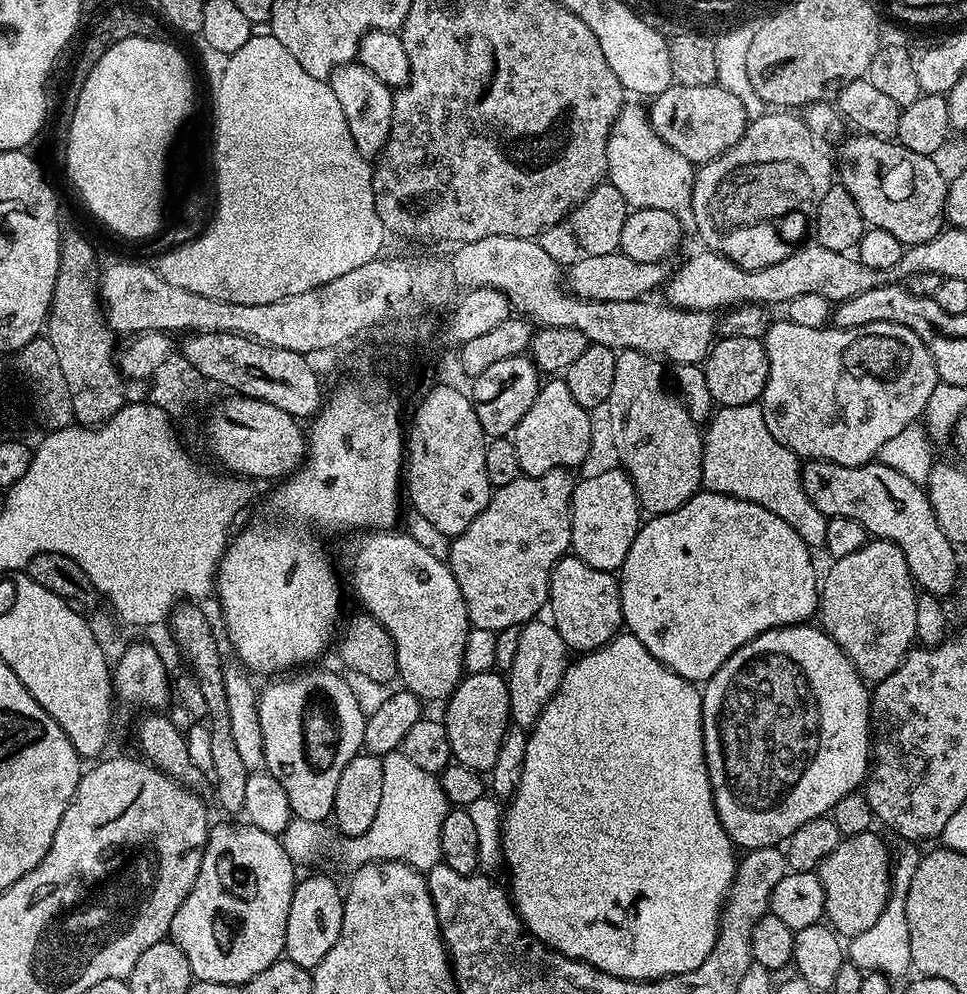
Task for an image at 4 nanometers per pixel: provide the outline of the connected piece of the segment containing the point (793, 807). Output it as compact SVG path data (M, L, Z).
M811 623L794 624L791 628L775 628L763 632L758 638L744 644L722 665L702 688L702 730L704 731L704 757L712 787L712 797L718 818L740 850L770 848L787 841L788 837L806 822L831 813L832 807L846 794L857 791L867 781L872 755L872 725L870 723L870 688L850 658L823 627L811 628Z

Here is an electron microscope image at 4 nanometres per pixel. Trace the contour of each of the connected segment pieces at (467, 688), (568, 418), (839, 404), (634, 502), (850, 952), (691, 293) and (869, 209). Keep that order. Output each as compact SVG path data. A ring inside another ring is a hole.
M496 670L482 674L467 673L461 679L458 687L452 691L451 696L448 697L446 707L448 709L442 713L442 719L446 726L446 734L450 738L453 761L467 768L472 768L475 772L487 773L498 758L500 743L510 723L510 694L508 693L507 679Z
M562 378L543 381L530 410L522 414L518 426L510 434L518 466L526 476L541 476L557 470L573 470L588 456L592 448L592 420L589 409L584 408L570 394L570 386Z
M780 318L777 324L776 321L769 323L768 333L765 334L763 341L764 348L768 352L768 381L764 387L762 407L768 418L770 434L774 434L774 438L778 438L782 446L793 450L799 449L799 444L808 444L809 450L812 454L818 454L819 459L832 460L842 466L860 468L864 464L873 463L879 457L882 446L890 442L890 438L894 438L901 430L906 430L906 426L917 423L923 417L926 402L930 402L930 394L934 394L938 383L934 358L922 342L922 338L918 338L914 330L906 326L898 326L894 322L870 322L870 326L865 328L835 326L815 328L814 326L794 326L794 322L790 322L787 318Z
M619 466L596 472L572 489L571 551L594 570L615 573L624 564L636 533L640 531L642 509L628 473Z
M903 841L894 856L892 865L892 886L888 895L887 904L878 921L849 939L846 952L851 963L859 966L863 971L883 972L884 975L895 978L907 971L911 971L912 959L910 958L910 928L906 915L906 897L910 892L911 879L918 870L918 864L923 856L923 849L917 841Z
M815 242L809 244L793 249L792 253L782 262L759 269L742 268L716 252L700 250L700 253L688 259L673 277L671 275L667 279L664 286L665 299L675 308L702 309L711 312L718 311L718 308L727 309L744 303L758 303L762 306L773 306L772 304L780 303L783 305L803 294L821 295L833 304L837 304L854 298L854 294L863 294L866 290L874 290L875 287L889 283L889 273L882 270L870 270L870 266L863 264L855 255L827 250L826 247Z
M852 134L836 152L836 168L840 171L839 187L847 190L850 198L858 202L858 210L865 225L894 234L894 238L898 238L898 242L906 246L930 242L930 238L934 238L945 227L949 181L946 176L944 180L936 162L933 157L906 150L906 146L896 140L883 140L863 134Z

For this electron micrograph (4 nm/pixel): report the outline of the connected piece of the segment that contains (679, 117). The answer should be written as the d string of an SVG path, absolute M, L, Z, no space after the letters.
M716 82L698 86L673 83L671 88L655 96L651 104L652 128L693 166L709 164L734 147L743 138L750 123L738 98Z

